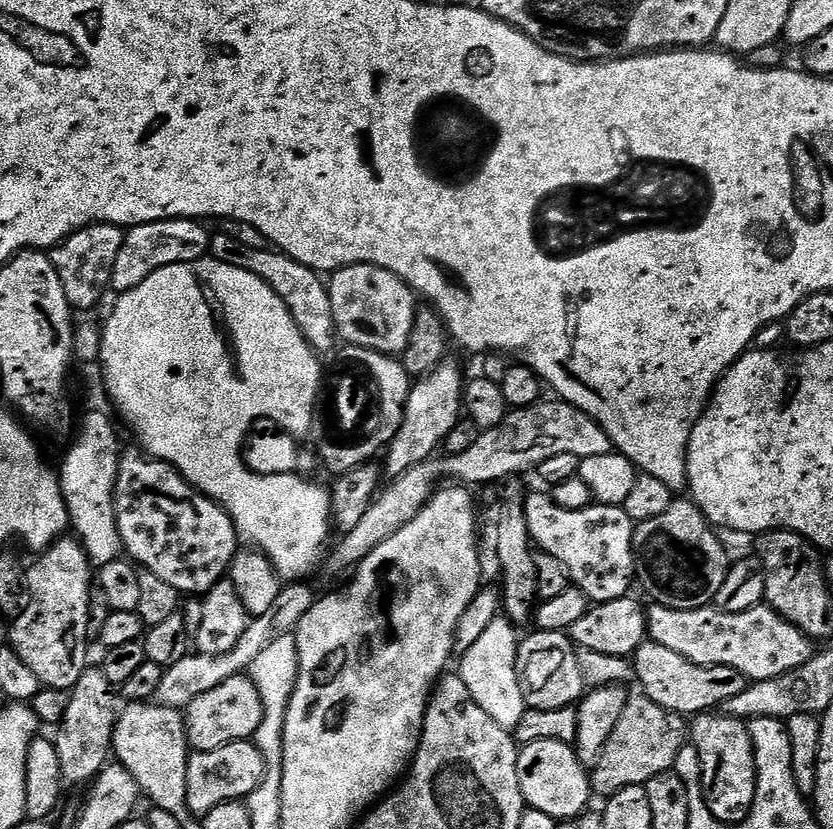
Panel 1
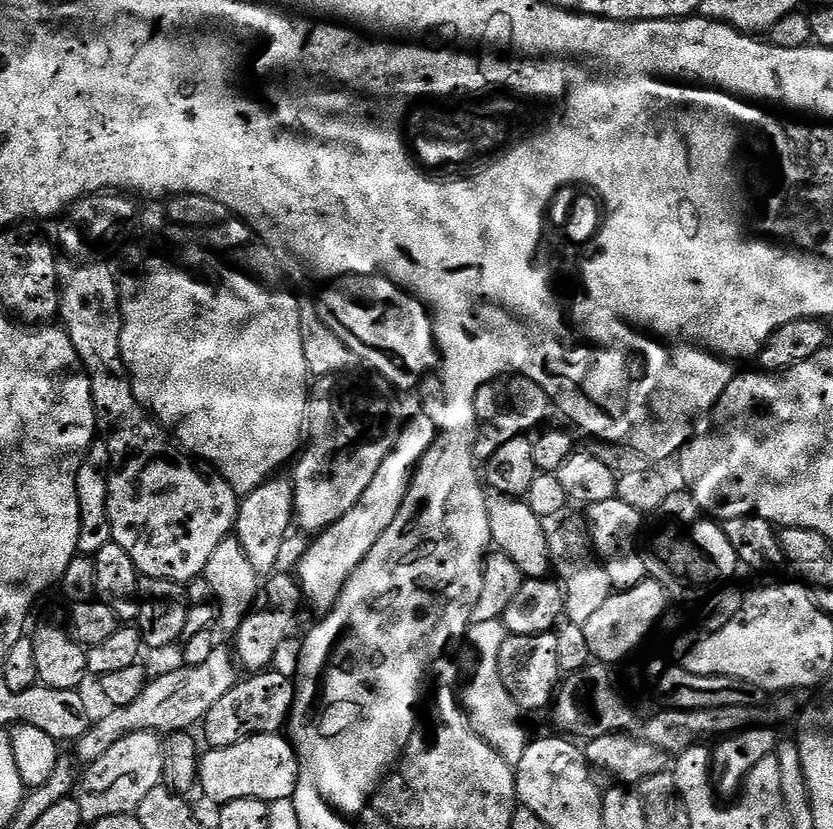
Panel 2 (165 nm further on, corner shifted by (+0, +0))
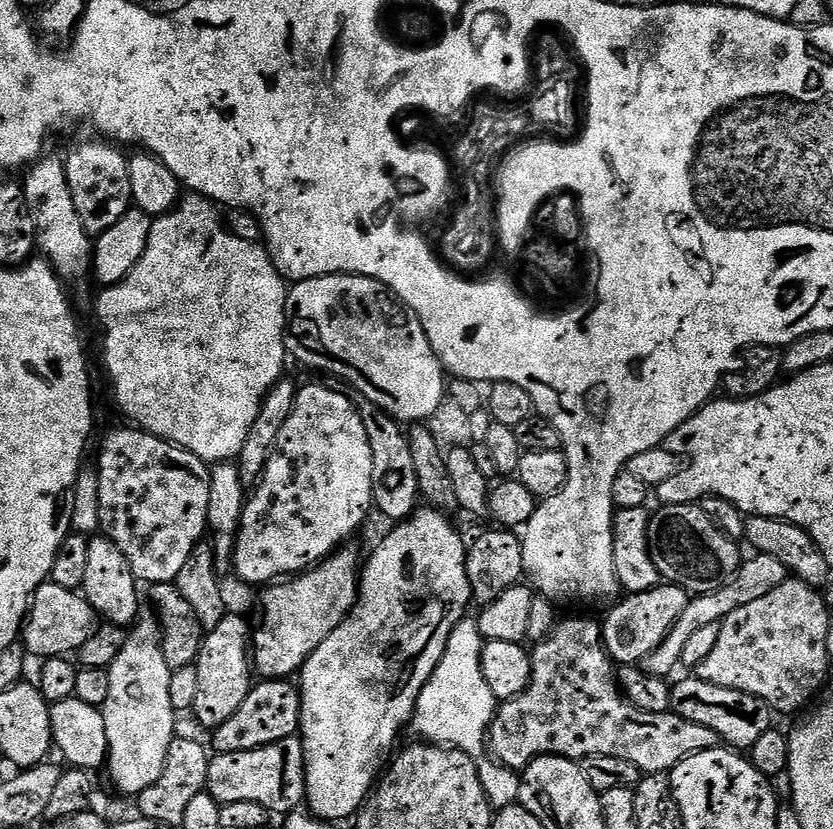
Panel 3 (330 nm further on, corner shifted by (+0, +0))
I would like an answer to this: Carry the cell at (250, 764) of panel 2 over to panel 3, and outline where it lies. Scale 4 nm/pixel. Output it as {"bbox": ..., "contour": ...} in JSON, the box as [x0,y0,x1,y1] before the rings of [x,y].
{"bbox":[208,735,306,813],"contour":[[[299,735],[282,738],[270,746],[258,750],[246,750],[242,754],[213,755],[208,762],[209,796],[219,805],[230,802],[258,802],[269,813],[295,813],[306,800],[304,787],[304,741]]]}

